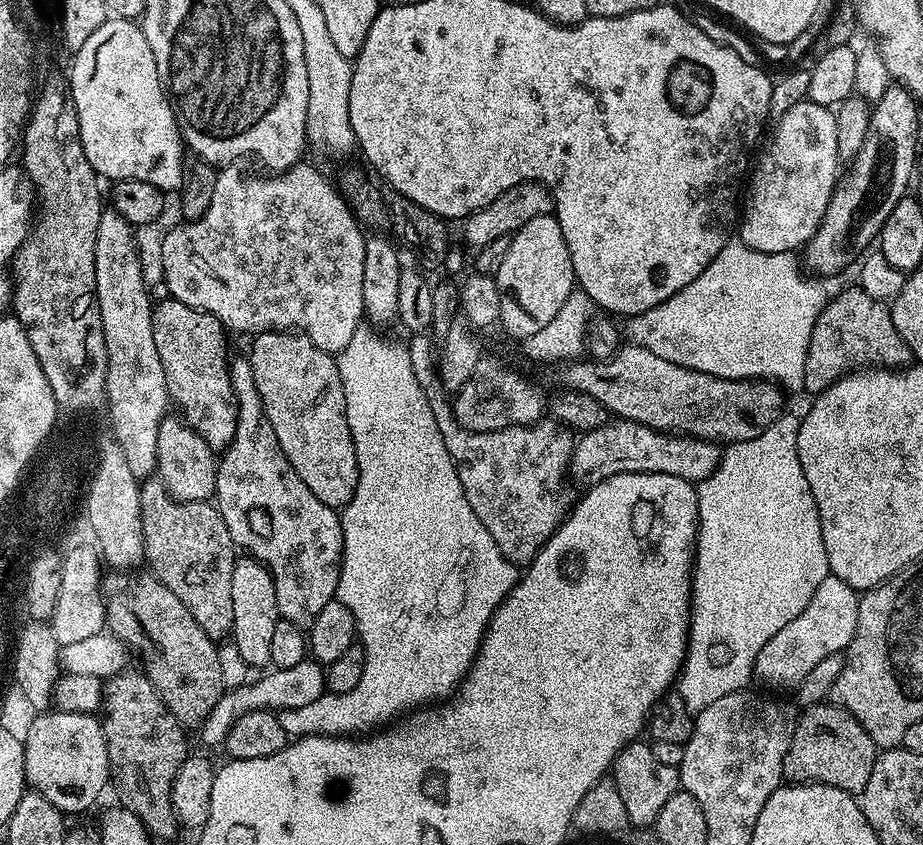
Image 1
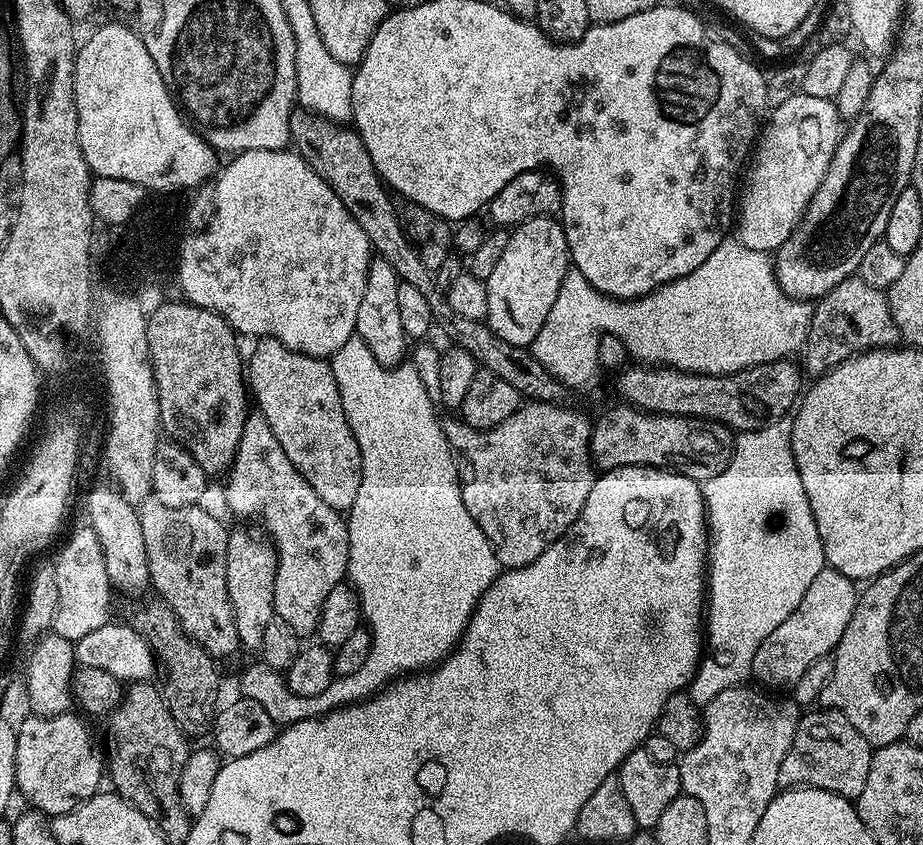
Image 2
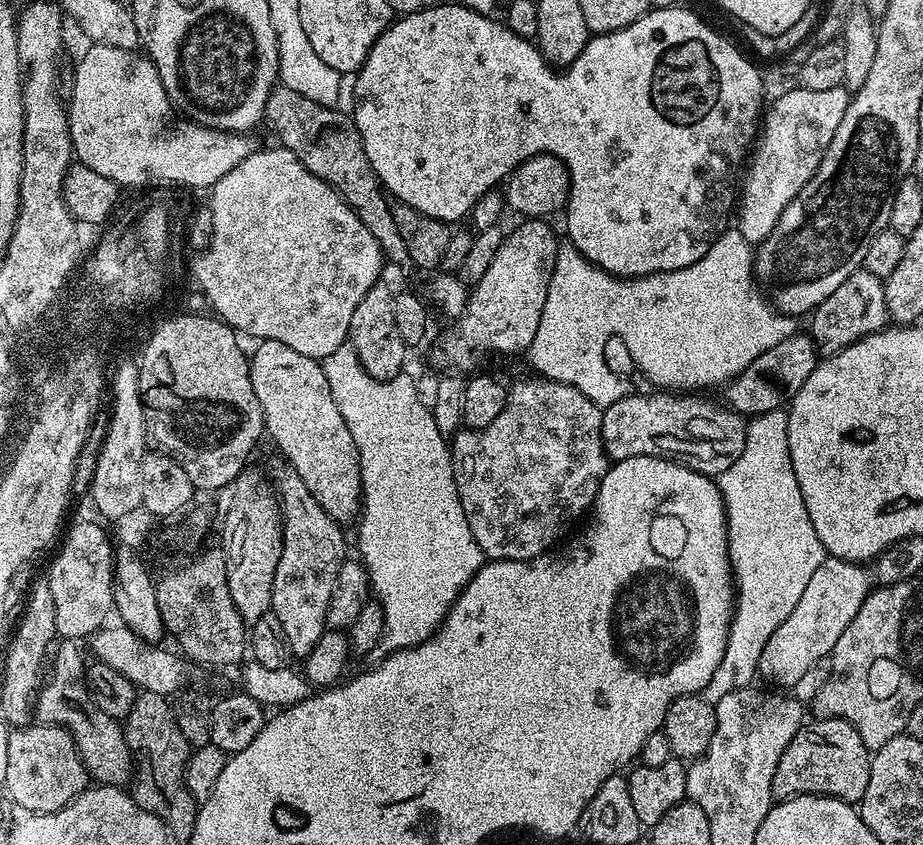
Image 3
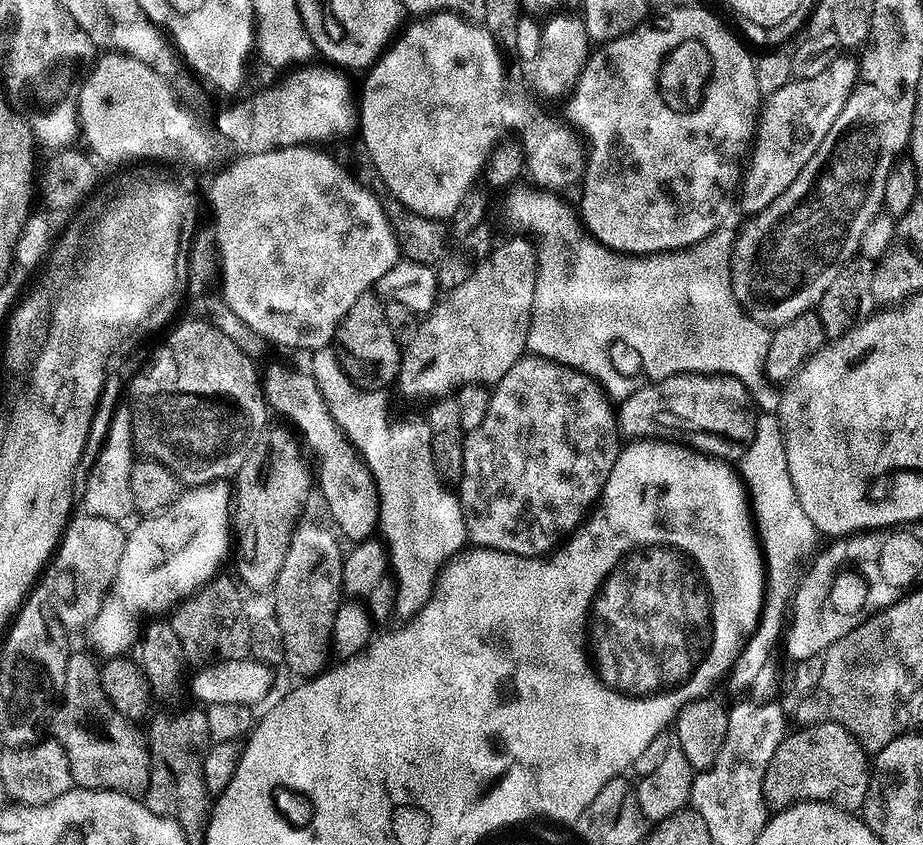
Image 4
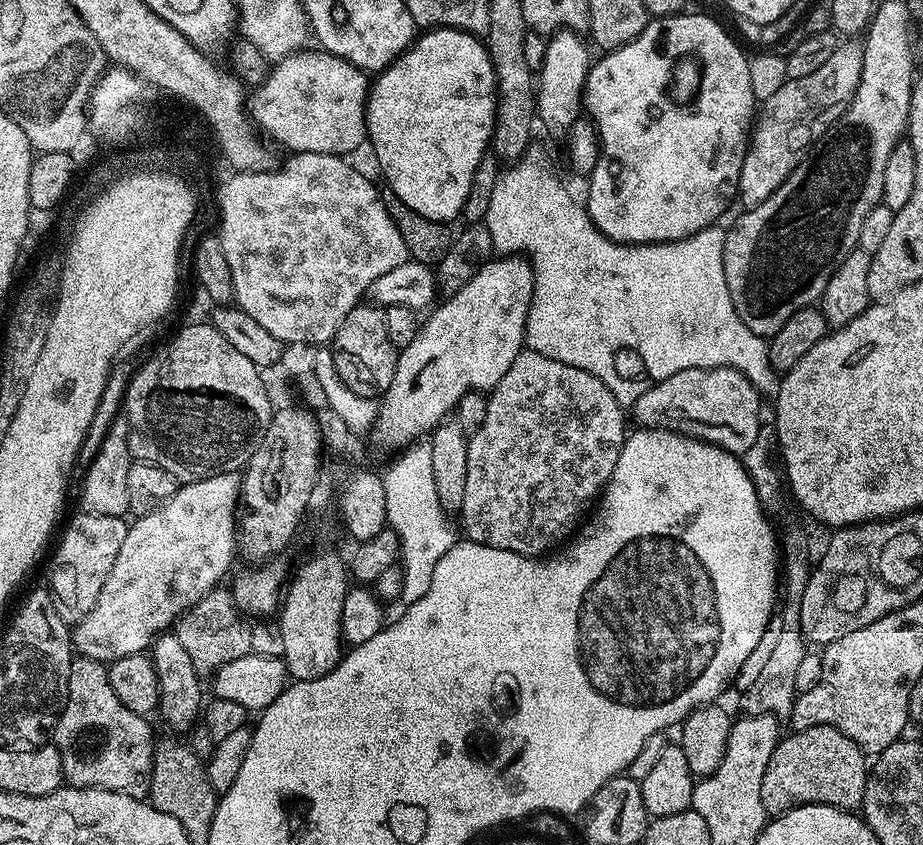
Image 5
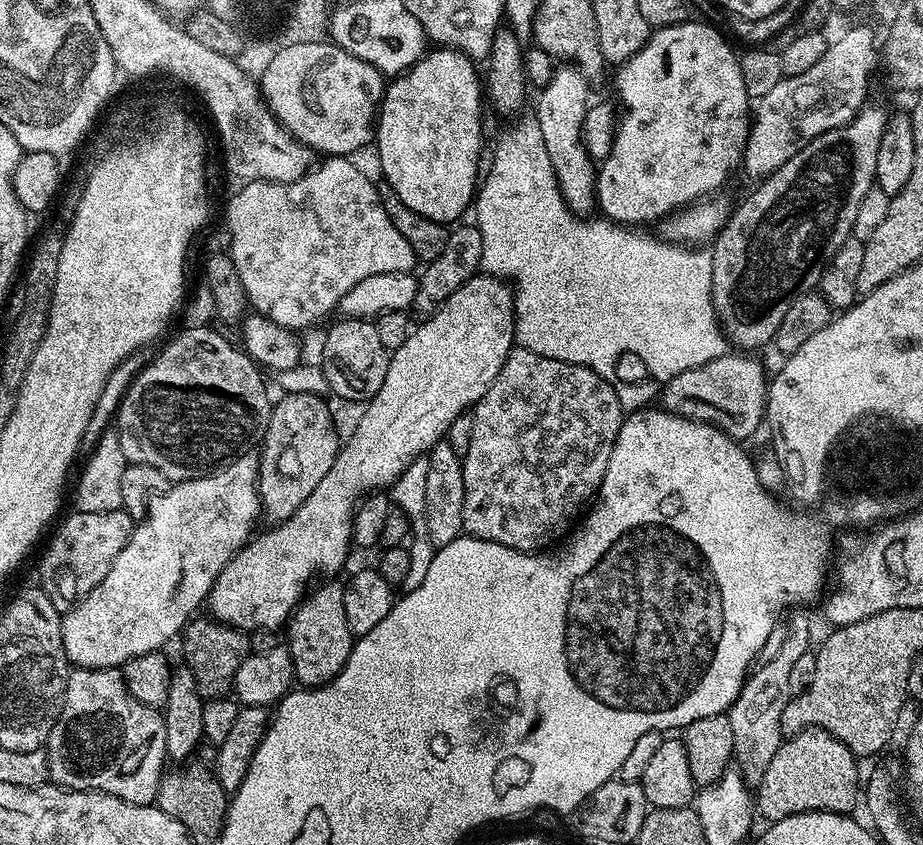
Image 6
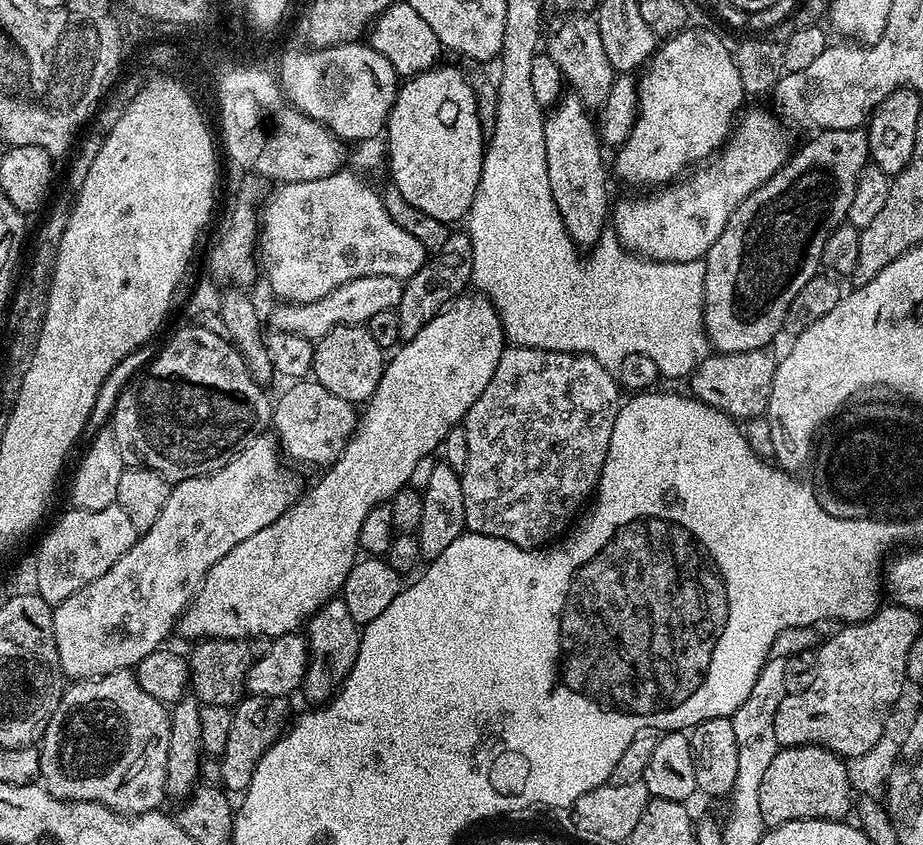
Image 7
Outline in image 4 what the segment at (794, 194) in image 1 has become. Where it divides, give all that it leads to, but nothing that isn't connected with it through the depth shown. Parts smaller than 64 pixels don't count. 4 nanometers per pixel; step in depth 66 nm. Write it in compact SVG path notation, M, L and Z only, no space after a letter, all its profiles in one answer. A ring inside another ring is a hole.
M841 54L836 57L834 63L822 74L815 78L792 79L789 84L782 86L782 90L774 90L764 101L760 110L760 118L756 122L756 135L754 143L750 149L750 159L746 164L746 171L742 176L742 187L738 192L738 208L747 214L762 212L798 178L802 166L814 158L814 150L822 146L822 138L830 131L830 126L834 126L834 118L842 114L842 106L846 106L846 98L852 93L852 88L856 85L858 75L858 64L855 59L851 60L851 55Z

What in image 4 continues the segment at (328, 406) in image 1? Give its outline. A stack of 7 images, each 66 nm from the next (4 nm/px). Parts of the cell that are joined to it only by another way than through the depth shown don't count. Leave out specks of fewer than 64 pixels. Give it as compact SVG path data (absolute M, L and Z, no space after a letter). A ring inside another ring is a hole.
M272 364L268 369L263 369L262 383L264 385L264 398L268 402L269 409L273 413L276 412L280 416L285 416L289 420L287 423L300 431L299 439L302 441L303 447L316 455L316 460L320 463L320 478L318 474L318 492L320 488L320 496L324 499L324 504L328 507L328 512L332 515L331 523L334 525L335 531L339 533L345 541L359 542L367 540L377 531L380 522L380 495L376 492L376 483L374 482L370 470L364 464L364 457L356 451L356 447L348 441L342 429L334 422L334 418L328 413L326 402L322 398L322 394L314 378L307 371L299 372L296 368L287 368L284 364Z

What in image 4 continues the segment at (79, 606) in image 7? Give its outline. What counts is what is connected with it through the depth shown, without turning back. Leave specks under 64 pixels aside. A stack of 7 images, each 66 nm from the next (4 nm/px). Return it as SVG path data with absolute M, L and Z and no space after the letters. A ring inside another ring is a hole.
M217 482L214 484L201 484L199 486L189 487L187 490L181 491L179 498L165 510L165 512L157 512L148 514L143 517L144 520L137 526L133 532L127 533L124 541L124 553L118 562L118 574L112 583L112 591L109 592L107 599L104 600L102 610L98 612L95 619L90 625L90 633L92 632L92 644L101 652L101 657L104 658L120 658L125 655L124 652L133 647L138 639L138 624L136 628L136 619L139 618L140 612L152 612L148 614L164 614L169 611L174 605L178 604L185 597L192 595L201 585L208 583L221 571L220 563L224 560L224 555L229 555L230 552L230 488L227 483Z

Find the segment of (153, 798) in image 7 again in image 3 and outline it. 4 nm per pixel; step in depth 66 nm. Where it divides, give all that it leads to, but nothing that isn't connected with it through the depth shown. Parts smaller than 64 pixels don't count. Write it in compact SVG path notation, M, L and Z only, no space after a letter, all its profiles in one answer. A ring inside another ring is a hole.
M61 639L55 645L50 671L41 687L40 697L36 700L35 715L39 723L59 724L70 733L84 769L97 785L124 786L134 776L134 752L126 742L121 721L106 714L92 701L88 693L86 659L80 653L80 647L77 641L66 639Z

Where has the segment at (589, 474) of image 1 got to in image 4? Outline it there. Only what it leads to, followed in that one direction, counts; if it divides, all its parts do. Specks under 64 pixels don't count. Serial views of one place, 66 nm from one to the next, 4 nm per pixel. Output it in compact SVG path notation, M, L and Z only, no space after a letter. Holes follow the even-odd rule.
M689 374L671 376L665 380L654 380L645 383L645 388L629 391L627 398L619 401L616 412L616 426L621 437L629 441L649 438L675 438L695 451L725 462L739 461L756 433L754 405L748 387L738 378L719 374Z

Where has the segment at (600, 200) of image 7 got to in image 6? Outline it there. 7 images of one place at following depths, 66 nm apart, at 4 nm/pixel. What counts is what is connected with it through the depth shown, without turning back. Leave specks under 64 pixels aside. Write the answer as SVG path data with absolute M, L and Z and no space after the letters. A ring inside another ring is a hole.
M575 66L557 67L555 74L544 88L539 89L534 115L538 127L542 130L542 139L546 142L546 154L550 154L550 166L554 166L556 181L560 187L566 206L581 218L587 217L596 203L596 178L598 168L590 158L582 138L582 126L586 110L590 107L588 100L590 81Z

